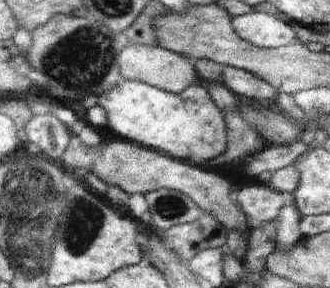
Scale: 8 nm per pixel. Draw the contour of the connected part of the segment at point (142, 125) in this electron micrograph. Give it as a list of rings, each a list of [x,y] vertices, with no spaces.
[[[135,80],[122,81],[119,87],[115,86],[98,97],[99,105],[107,112],[107,127],[117,135],[121,135],[141,147],[151,147],[172,158],[187,161],[191,157],[207,161],[219,157],[227,147],[227,117],[232,110],[225,112],[213,101],[213,97],[202,84],[192,85],[183,92],[174,94],[151,84]]]

